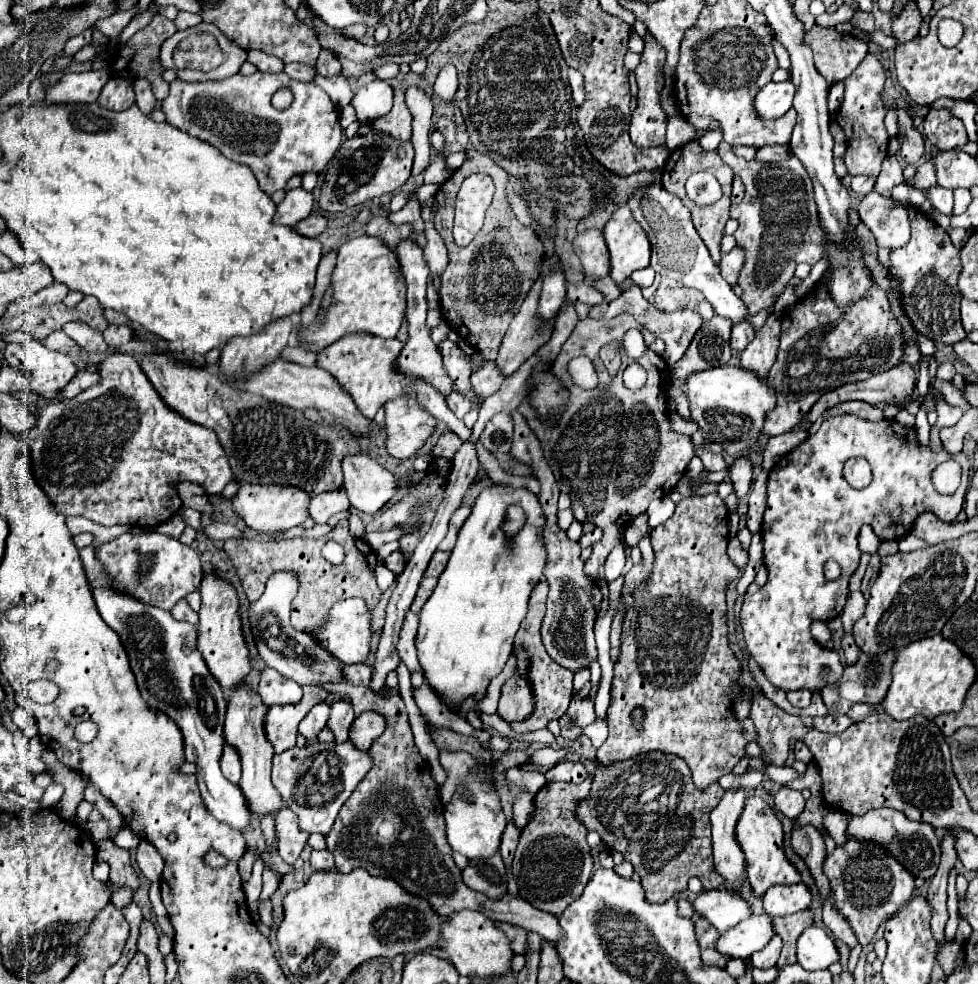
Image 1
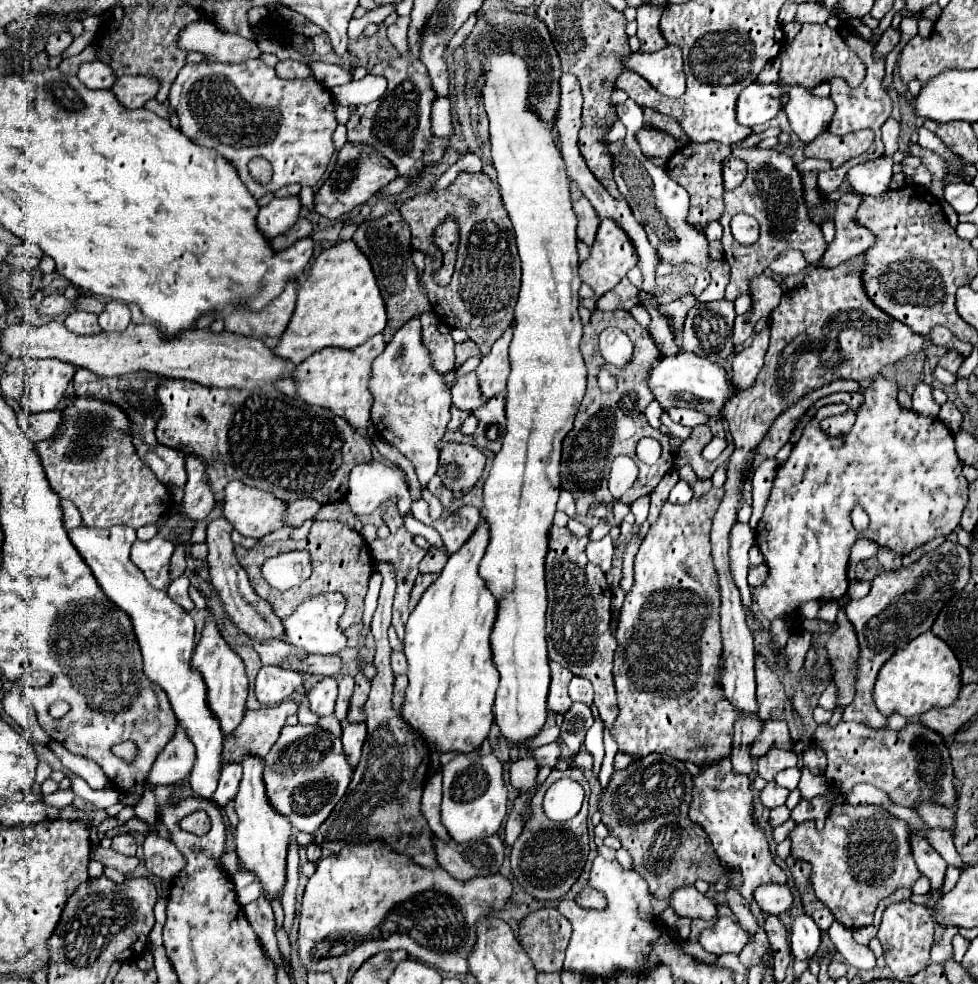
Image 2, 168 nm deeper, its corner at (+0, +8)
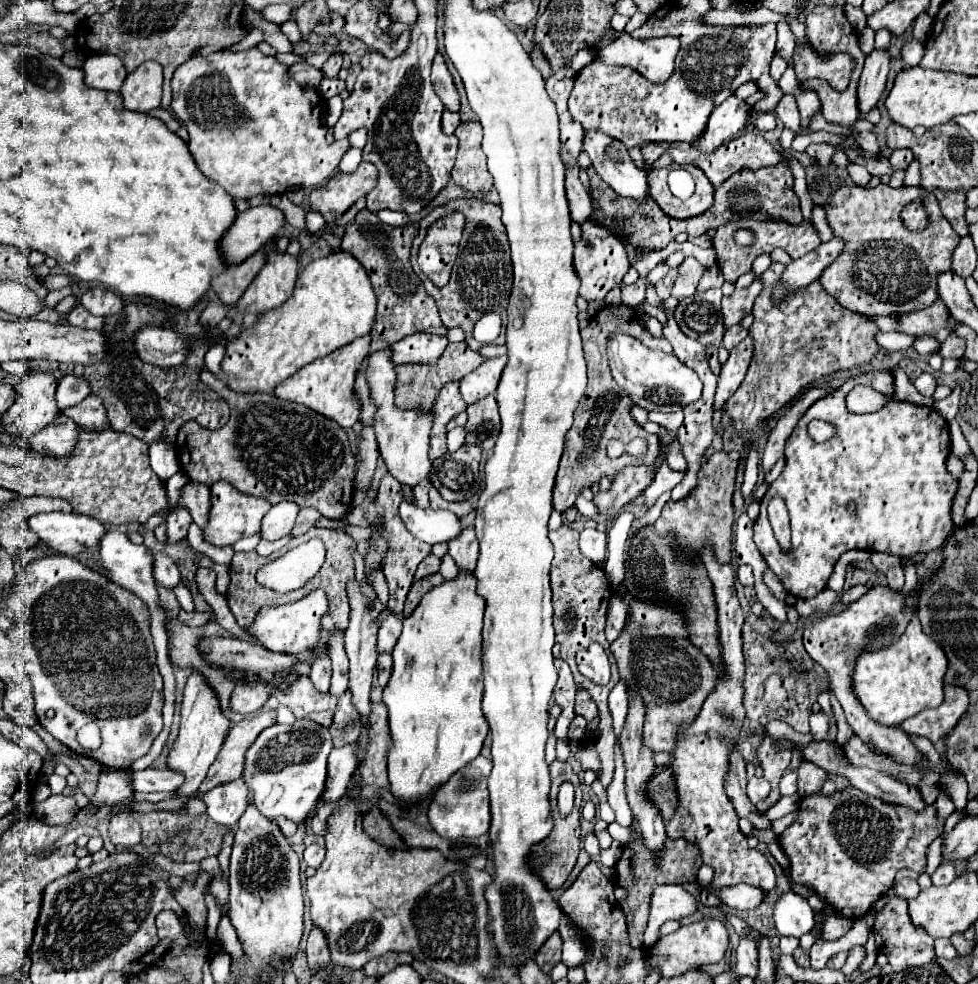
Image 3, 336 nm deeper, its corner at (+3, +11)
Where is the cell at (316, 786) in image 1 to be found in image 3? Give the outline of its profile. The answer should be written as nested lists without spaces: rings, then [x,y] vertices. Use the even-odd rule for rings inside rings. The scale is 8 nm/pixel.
[[[301,719],[293,725],[267,727],[245,753],[245,771],[241,777],[253,791],[253,805],[259,813],[265,817],[285,815],[295,823],[305,821],[307,813],[323,795],[331,749],[333,743],[329,739],[329,729],[311,719]]]

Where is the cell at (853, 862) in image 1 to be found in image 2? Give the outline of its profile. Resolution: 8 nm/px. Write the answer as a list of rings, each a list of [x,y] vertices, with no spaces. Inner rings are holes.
[[[838,806],[832,810],[832,814],[826,818],[826,824],[822,832],[816,830],[816,822],[802,822],[792,832],[792,854],[800,860],[806,860],[812,864],[812,876],[810,882],[814,886],[816,896],[832,910],[834,918],[844,924],[846,928],[864,928],[872,924],[874,910],[892,892],[898,888],[912,888],[914,882],[922,876],[914,864],[908,834],[912,828],[900,820],[898,816],[890,814],[888,810],[880,806]]]

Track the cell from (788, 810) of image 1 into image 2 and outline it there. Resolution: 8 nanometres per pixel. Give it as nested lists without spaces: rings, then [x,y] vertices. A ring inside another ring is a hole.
[[[768,782],[766,788],[764,788],[762,794],[760,794],[760,800],[762,800],[762,804],[764,804],[766,808],[776,808],[776,806],[782,806],[782,804],[786,802],[788,794],[790,794],[788,788],[780,788],[780,786],[776,786],[774,782]]]

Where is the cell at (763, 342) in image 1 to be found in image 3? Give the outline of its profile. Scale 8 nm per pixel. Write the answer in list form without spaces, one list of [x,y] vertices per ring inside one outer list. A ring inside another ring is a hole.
[[[747,337],[741,341],[741,345],[737,345],[731,351],[727,363],[721,367],[713,411],[723,409],[727,399],[733,395],[733,391],[737,391],[737,387],[741,385],[741,379],[745,377],[749,363],[751,363],[751,357],[753,357],[753,343],[751,343],[751,337]]]

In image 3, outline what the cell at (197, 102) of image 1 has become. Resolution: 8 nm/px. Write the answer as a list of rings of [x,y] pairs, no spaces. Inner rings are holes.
[[[257,47],[237,53],[225,49],[185,61],[173,77],[171,109],[189,131],[189,151],[201,173],[239,199],[251,199],[261,193],[277,195],[289,187],[321,187],[337,171],[341,157],[352,147],[347,138],[332,144],[325,141],[325,101],[321,95],[315,89],[301,87],[289,77],[287,65],[263,55]]]

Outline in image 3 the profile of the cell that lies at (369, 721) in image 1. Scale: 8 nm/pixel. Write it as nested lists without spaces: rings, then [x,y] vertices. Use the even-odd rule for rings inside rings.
[[[353,743],[345,745],[343,749],[333,749],[331,751],[331,755],[329,755],[329,779],[325,781],[327,783],[325,795],[323,795],[321,803],[317,805],[317,809],[323,803],[339,801],[347,793],[349,779],[351,779],[355,767],[357,767],[355,753],[357,753],[357,749],[353,749]]]

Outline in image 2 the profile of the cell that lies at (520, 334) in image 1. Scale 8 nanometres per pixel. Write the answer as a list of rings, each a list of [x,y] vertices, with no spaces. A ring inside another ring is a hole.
[[[512,326],[504,330],[504,334],[494,342],[490,354],[486,354],[480,366],[476,368],[484,398],[492,398],[506,390],[506,380],[510,374],[510,358],[508,358],[510,340],[512,340]]]

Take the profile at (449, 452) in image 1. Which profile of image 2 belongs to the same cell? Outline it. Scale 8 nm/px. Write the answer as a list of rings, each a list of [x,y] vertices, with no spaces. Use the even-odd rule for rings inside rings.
[[[446,442],[440,448],[440,466],[438,476],[444,486],[452,492],[466,494],[480,478],[486,464],[486,456],[472,444]]]

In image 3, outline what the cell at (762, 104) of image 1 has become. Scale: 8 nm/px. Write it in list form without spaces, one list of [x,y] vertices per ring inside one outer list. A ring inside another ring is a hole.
[[[731,95],[729,99],[725,99],[725,103],[715,107],[705,131],[701,133],[701,139],[695,139],[691,145],[701,153],[711,153],[733,135],[737,135],[745,127],[749,117],[755,117],[753,107]]]

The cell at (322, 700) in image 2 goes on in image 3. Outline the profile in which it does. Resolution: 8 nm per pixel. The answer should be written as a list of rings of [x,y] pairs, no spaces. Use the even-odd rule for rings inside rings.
[[[317,653],[315,655],[315,661],[313,661],[311,671],[309,671],[309,677],[311,677],[311,681],[313,681],[317,691],[321,691],[321,693],[329,691],[329,685],[331,685],[331,663],[329,663],[327,653]]]

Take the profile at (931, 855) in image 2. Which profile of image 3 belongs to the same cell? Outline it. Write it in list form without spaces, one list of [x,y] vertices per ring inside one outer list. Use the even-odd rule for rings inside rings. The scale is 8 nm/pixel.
[[[949,861],[941,863],[937,867],[937,871],[931,875],[931,879],[933,879],[933,885],[949,885],[949,883],[953,883],[953,879],[957,879],[953,863],[949,863]]]

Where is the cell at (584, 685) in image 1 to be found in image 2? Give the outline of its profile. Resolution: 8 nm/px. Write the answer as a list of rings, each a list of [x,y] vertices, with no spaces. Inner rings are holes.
[[[574,676],[572,680],[570,680],[570,698],[572,700],[578,700],[578,702],[584,702],[584,704],[592,704],[592,684],[588,682],[588,680],[584,680],[584,678],[578,678],[578,676]]]

